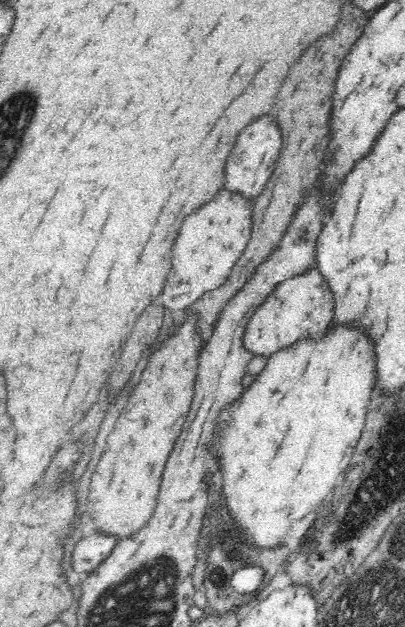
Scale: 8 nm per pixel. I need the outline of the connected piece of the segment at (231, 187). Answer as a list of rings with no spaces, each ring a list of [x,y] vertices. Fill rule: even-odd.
[[[261,118],[257,122],[253,122],[249,128],[245,128],[241,132],[241,136],[235,142],[235,148],[231,150],[227,164],[225,164],[225,178],[227,184],[225,188],[234,195],[239,195],[247,200],[253,200],[261,188],[265,186],[267,178],[273,172],[275,160],[281,149],[281,133],[275,125],[275,121],[269,118]]]

